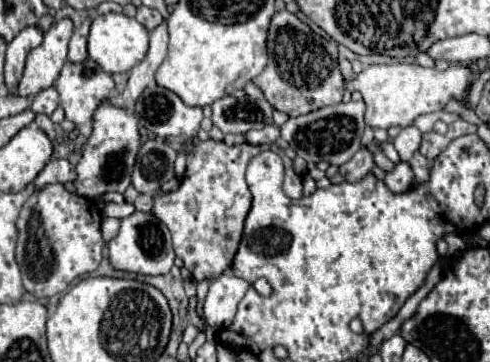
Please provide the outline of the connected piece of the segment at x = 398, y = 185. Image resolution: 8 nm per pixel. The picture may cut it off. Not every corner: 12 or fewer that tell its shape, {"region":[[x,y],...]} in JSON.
{"region":[[397,162],[385,174],[391,192],[405,192],[415,184],[407,162]]}

